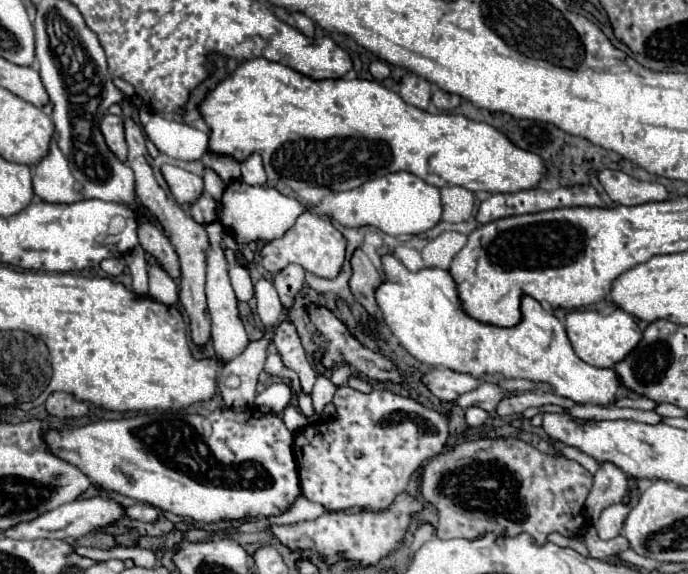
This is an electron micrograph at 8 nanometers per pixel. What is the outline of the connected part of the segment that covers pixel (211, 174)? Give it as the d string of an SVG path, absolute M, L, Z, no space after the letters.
M206 167L202 179L204 179L204 191L210 193L214 199L220 199L222 191L224 191L224 181L218 177L218 173L214 169Z

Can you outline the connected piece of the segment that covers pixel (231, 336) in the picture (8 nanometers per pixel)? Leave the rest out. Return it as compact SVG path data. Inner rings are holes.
M210 223L206 225L208 231L208 257L206 257L206 297L208 297L208 311L210 311L210 319L212 319L212 345L216 351L216 357L220 363L228 363L232 361L236 355L240 355L246 347L248 347L248 335L244 329L244 323L240 319L240 311L238 311L238 301L234 295L234 289L230 285L230 277L228 277L228 263L224 257L224 233L222 233L222 225L220 223Z

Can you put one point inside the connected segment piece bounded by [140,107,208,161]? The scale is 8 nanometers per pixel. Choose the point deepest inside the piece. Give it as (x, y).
(177, 140)

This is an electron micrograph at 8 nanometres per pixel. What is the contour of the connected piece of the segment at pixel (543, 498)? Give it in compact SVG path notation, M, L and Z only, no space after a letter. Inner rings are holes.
M480 437L474 441L462 441L446 453L430 459L420 475L420 493L438 509L438 539L462 537L474 541L482 539L486 533L494 533L496 537L516 537L520 533L528 533L534 537L534 543L544 545L550 533L574 537L588 523L584 517L584 503L590 489L592 475L582 465L566 457L554 459L544 455L516 437Z

